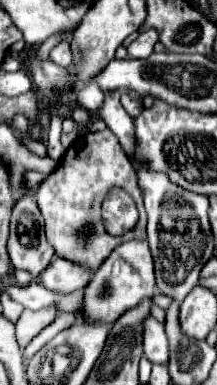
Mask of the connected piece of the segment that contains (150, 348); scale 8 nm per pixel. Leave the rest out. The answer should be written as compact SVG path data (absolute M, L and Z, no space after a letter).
M146 318L146 334L144 334L144 350L146 358L152 364L168 366L170 350L168 350L168 338L164 332L164 326L156 318Z

